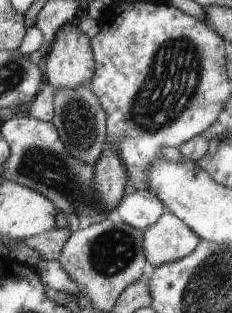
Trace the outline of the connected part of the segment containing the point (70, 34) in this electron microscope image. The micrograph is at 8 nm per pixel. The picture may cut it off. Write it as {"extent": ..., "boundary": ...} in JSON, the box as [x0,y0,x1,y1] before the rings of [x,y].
{"extent":[44,22,95,89],"boundary":[[[66,22],[55,33],[54,39],[51,41],[49,54],[46,55],[44,65],[44,75],[48,82],[56,87],[56,89],[68,89],[90,83],[95,74],[95,59],[92,59],[92,50],[90,49],[90,38],[80,31],[77,25]]]}

